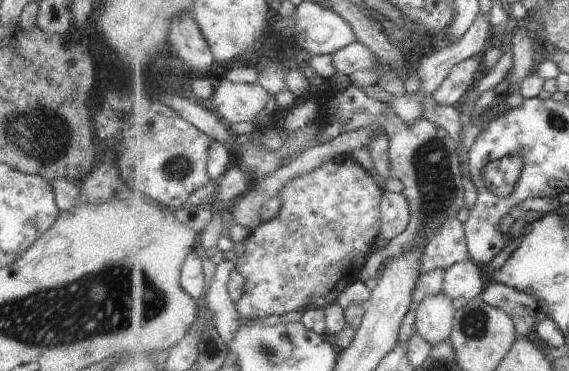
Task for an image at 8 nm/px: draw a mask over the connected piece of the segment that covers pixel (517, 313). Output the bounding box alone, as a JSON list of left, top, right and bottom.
[481,283,540,337]

